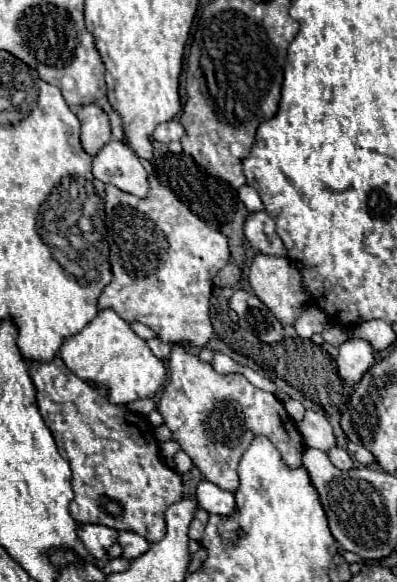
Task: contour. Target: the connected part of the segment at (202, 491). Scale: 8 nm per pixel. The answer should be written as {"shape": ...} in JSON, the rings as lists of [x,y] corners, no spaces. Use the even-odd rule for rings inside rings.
{"shape":[[[201,481],[197,485],[197,503],[211,515],[229,515],[235,509],[235,495],[219,489],[211,481]]]}

